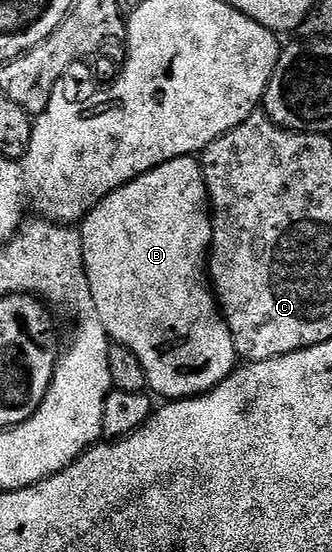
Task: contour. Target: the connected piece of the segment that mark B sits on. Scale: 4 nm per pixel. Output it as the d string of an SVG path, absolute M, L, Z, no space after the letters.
M196 156L171 159L131 183L119 187L111 195L107 195L80 222L79 232L83 243L83 263L87 271L87 283L91 287L91 299L99 311L99 319L103 319L103 327L116 344L135 351L139 363L143 363L143 371L148 388L161 399L192 399L204 395L214 389L220 381L226 381L233 370L238 368L239 358L235 351L235 343L231 339L231 331L225 318L221 316L216 296L211 288L207 272L209 247L213 243L213 218L209 208L209 189L205 186L200 160Z

